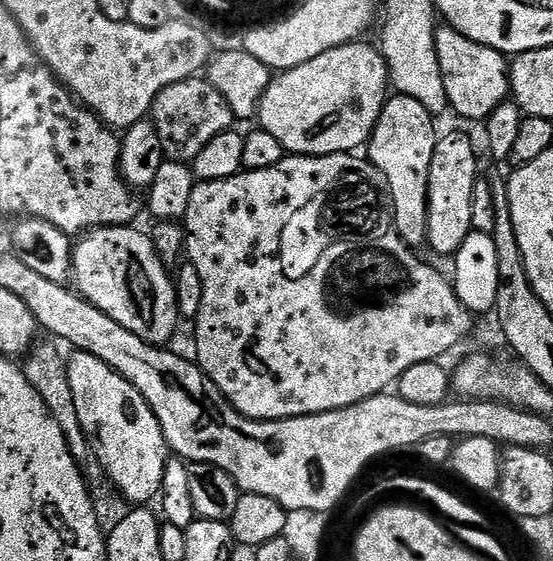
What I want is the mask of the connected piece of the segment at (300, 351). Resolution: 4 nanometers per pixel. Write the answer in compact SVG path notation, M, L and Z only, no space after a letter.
M337 152L331 156L295 156L293 154L283 155L280 162L276 162L276 166L268 166L268 170L245 170L237 172L232 178L227 180L204 180L195 183L192 190L192 198L188 202L187 214L184 217L185 229L185 259L196 268L200 274L200 281L203 283L203 297L200 301L200 310L196 319L198 329L195 330L194 336L198 339L198 356L196 355L196 363L199 368L205 372L207 378L215 384L222 392L222 397L232 405L234 409L242 416L247 416L249 420L287 420L288 418L296 418L297 416L315 416L321 412L331 412L332 410L340 410L352 406L356 402L364 402L373 396L381 396L387 391L389 386L397 385L398 379L404 374L404 370L416 366L420 362L428 362L429 360L441 361L445 352L450 352L470 331L474 328L475 317L460 302L460 298L454 293L454 285L449 279L446 280L433 268L430 264L425 264L418 257L419 253L411 248L409 244L400 238L400 234L396 230L396 222L394 221L394 206L390 203L390 187L388 186L388 178L384 178L384 174L380 174L380 170L371 164L369 159L358 157L358 154L348 152Z

